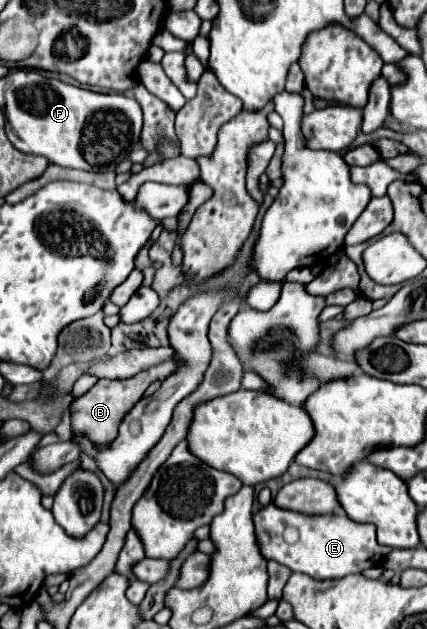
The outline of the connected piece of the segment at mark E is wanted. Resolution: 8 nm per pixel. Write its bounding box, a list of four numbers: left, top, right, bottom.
[253,506,391,580]

